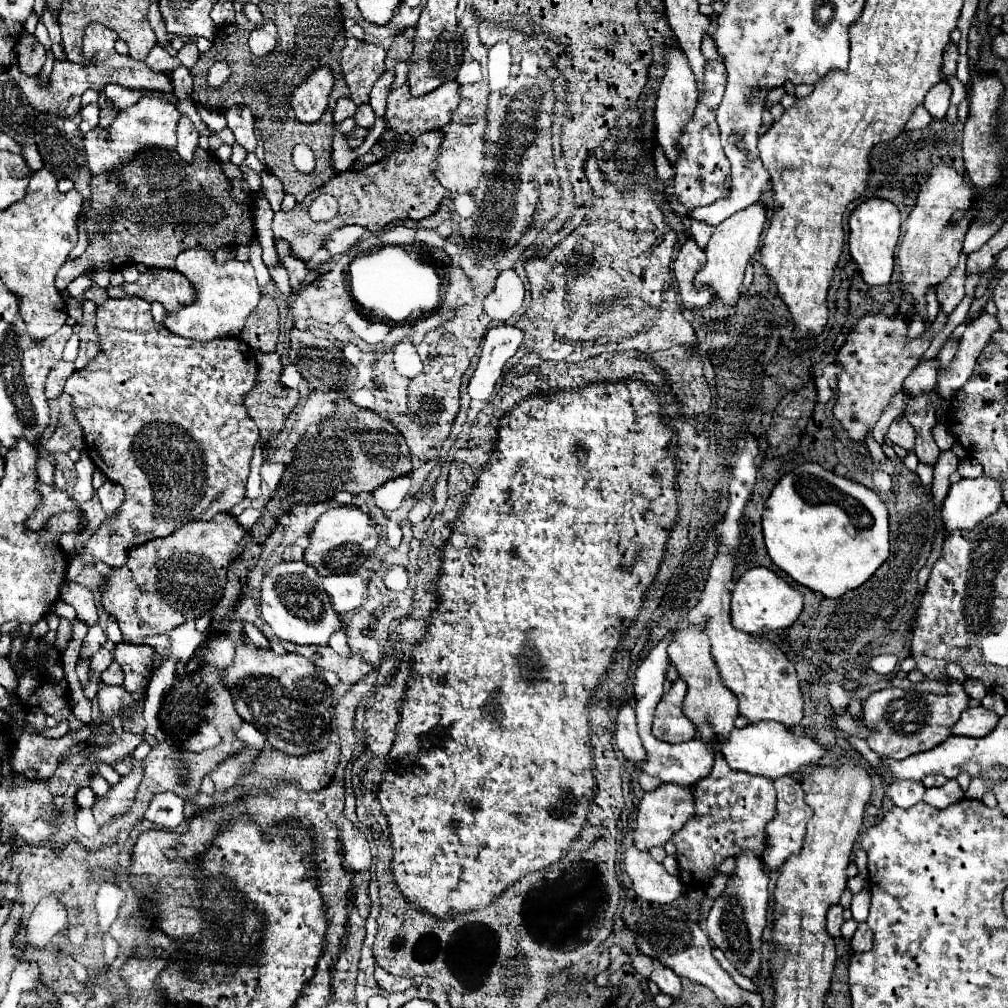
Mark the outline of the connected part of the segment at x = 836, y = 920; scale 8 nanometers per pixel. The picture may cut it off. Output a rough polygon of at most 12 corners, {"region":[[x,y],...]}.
{"region":[[835,904],[827,912],[827,930],[839,938],[843,908]]}

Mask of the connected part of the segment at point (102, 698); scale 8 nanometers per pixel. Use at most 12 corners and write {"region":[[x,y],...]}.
{"region":[[99,684],[103,718],[123,714],[135,704],[123,686]]}

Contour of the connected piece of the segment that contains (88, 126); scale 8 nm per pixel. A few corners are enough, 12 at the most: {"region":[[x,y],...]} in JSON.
{"region":[[99,106],[81,108],[81,132],[89,132],[99,124]]}

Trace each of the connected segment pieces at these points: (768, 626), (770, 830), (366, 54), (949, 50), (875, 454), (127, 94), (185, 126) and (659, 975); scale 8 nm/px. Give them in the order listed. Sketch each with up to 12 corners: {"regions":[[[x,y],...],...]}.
{"regions":[[[767,568],[731,592],[731,624],[747,634],[789,628],[803,596]],[[791,776],[775,780],[777,816],[763,864],[777,872],[803,846],[811,808]],[[345,42],[341,72],[355,106],[385,72],[385,48]],[[957,44],[943,52],[943,78],[955,74],[959,60]],[[867,432],[865,444],[873,460],[885,458],[879,442]],[[115,84],[105,88],[113,104],[123,110],[143,98],[141,90],[125,90]],[[181,115],[177,122],[177,152],[193,160],[199,136],[195,124]],[[653,960],[653,980],[673,1000],[681,998],[681,978]]]}

